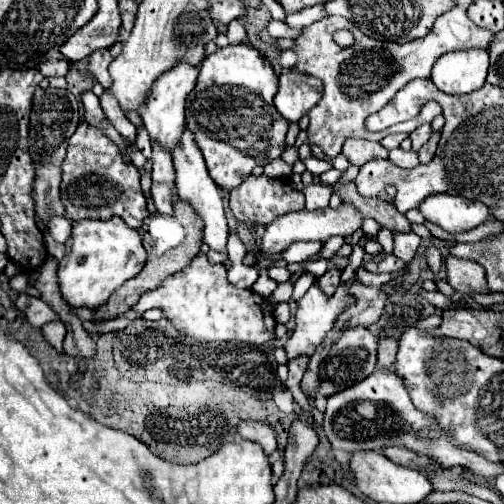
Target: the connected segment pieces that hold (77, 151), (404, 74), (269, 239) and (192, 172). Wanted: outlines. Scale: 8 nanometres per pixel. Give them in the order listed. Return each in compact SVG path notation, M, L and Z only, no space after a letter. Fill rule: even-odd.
M82 122L68 142L68 154L62 166L62 202L72 220L108 220L120 216L130 228L140 228L150 216L140 188L140 170L124 162L120 148L98 128Z
M454 6L448 14L442 14L432 32L424 38L406 42L406 44L394 44L394 42L378 42L366 34L360 32L358 26L354 26L350 20L342 16L328 16L320 22L314 22L312 26L304 28L304 34L296 40L294 52L298 54L300 62L294 66L300 72L312 74L324 82L324 96L322 100L308 112L310 126L308 126L308 142L320 146L330 158L338 156L342 152L342 146L348 138L364 138L380 142L388 134L394 132L406 132L412 134L418 126L430 124L442 110L430 110L430 114L424 114L424 118L414 118L402 124L396 124L382 132L368 132L364 128L364 120L378 112L386 102L410 80L414 78L430 78L430 70L434 62L452 50L466 50L466 48L488 48L494 40L494 34L486 28L476 26L468 14L466 8ZM340 28L352 30L356 42L352 48L340 48L334 42L334 32Z
M342 202L336 210L328 208L320 208L320 210L300 210L300 212L292 212L286 216L276 218L274 222L270 222L264 230L260 248L266 256L276 256L280 252L284 252L290 244L298 242L298 240L320 240L326 242L330 236L350 236L352 232L360 230L364 216L360 214L360 210L356 210L354 206L348 206L348 202Z
M184 126L184 134L182 134L180 142L176 144L176 150L172 150L172 162L174 162L174 170L176 170L178 198L190 202L190 206L202 218L202 222L204 222L204 242L214 250L224 250L226 248L226 238L228 238L228 226L226 226L226 214L224 214L224 206L222 206L220 188L210 178L210 174L206 170L204 156L200 154L200 148L196 146L188 126Z

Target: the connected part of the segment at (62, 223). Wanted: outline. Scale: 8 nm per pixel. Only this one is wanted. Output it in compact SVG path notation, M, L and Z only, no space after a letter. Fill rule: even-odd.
M58 218L58 220L52 220L50 222L52 226L50 226L50 236L54 238L54 240L58 240L58 242L66 242L68 238L70 238L70 230L72 230L72 226L70 226L70 222L66 220L66 218Z

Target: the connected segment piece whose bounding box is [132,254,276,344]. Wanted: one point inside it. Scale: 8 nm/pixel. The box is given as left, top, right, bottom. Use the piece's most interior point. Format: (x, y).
(200, 301)

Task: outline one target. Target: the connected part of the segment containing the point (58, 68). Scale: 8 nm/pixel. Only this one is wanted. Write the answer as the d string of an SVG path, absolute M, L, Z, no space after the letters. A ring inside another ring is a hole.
M44 60L38 64L38 70L42 76L66 76L68 74L68 62L66 60Z

